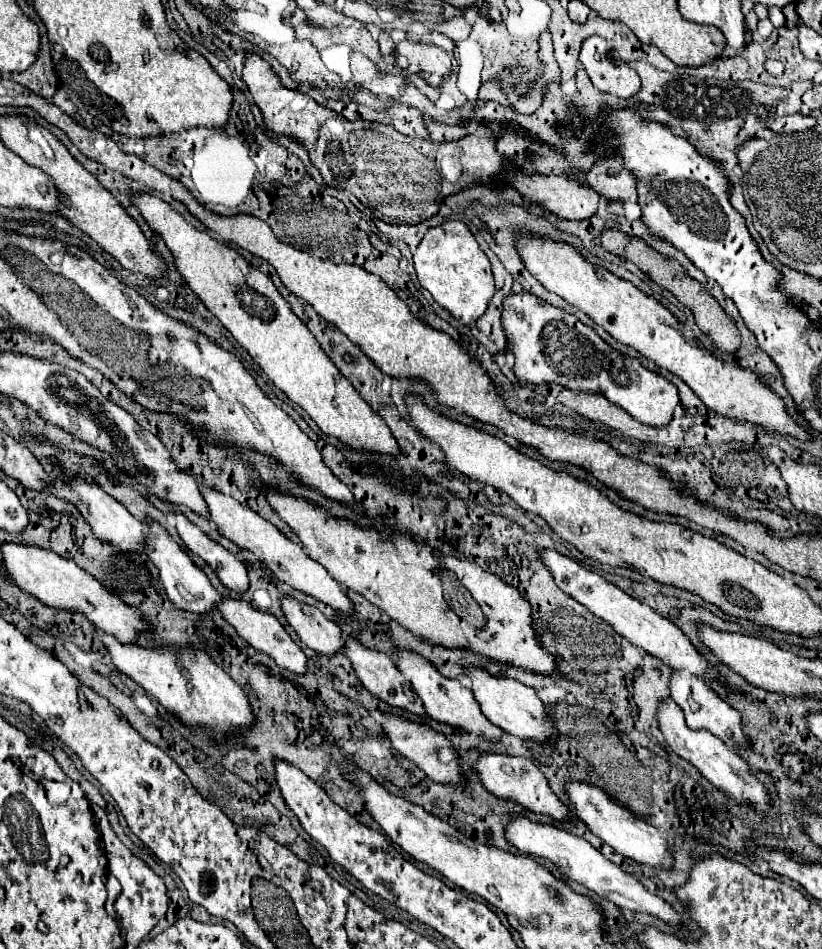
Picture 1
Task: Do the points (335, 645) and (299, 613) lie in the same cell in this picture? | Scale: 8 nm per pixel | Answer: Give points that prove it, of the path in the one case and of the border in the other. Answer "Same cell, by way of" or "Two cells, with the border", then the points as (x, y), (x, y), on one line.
Same cell, by way of (307, 627)

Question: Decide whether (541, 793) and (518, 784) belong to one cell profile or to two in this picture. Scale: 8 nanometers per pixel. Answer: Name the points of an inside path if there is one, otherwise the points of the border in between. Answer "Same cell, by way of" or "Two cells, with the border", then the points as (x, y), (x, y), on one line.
Same cell, by way of (538, 780)

